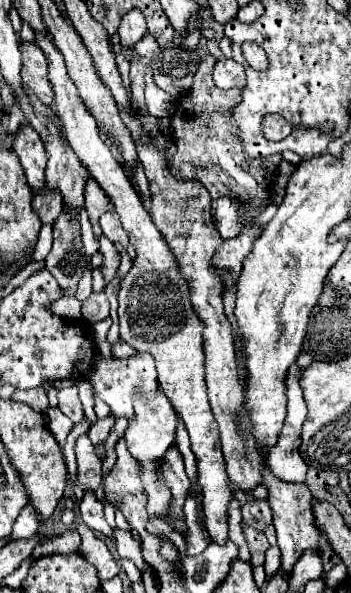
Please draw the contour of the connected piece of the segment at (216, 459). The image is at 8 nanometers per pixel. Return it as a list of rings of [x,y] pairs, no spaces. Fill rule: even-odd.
[[[34,33],[34,43],[44,51],[48,59],[48,79],[54,89],[58,117],[64,127],[64,135],[72,145],[74,153],[80,157],[90,177],[94,177],[100,187],[110,195],[114,209],[120,215],[122,227],[128,233],[130,243],[136,247],[136,259],[128,275],[122,279],[118,293],[118,319],[120,319],[120,339],[134,347],[136,351],[146,351],[156,359],[158,385],[170,399],[170,403],[180,413],[192,443],[192,453],[198,463],[198,485],[202,493],[204,509],[204,527],[210,533],[210,539],[216,543],[226,543],[228,539],[228,501],[232,491],[226,481],[226,463],[220,451],[218,423],[210,411],[206,397],[206,361],[204,361],[204,323],[190,303],[190,285],[182,277],[176,257],[170,251],[160,229],[154,225],[150,213],[142,205],[140,193],[130,183],[124,167],[118,163],[110,143],[100,135],[100,127],[94,117],[88,113],[84,101],[80,99],[76,85],[66,73],[64,59],[52,37],[48,33]]]

